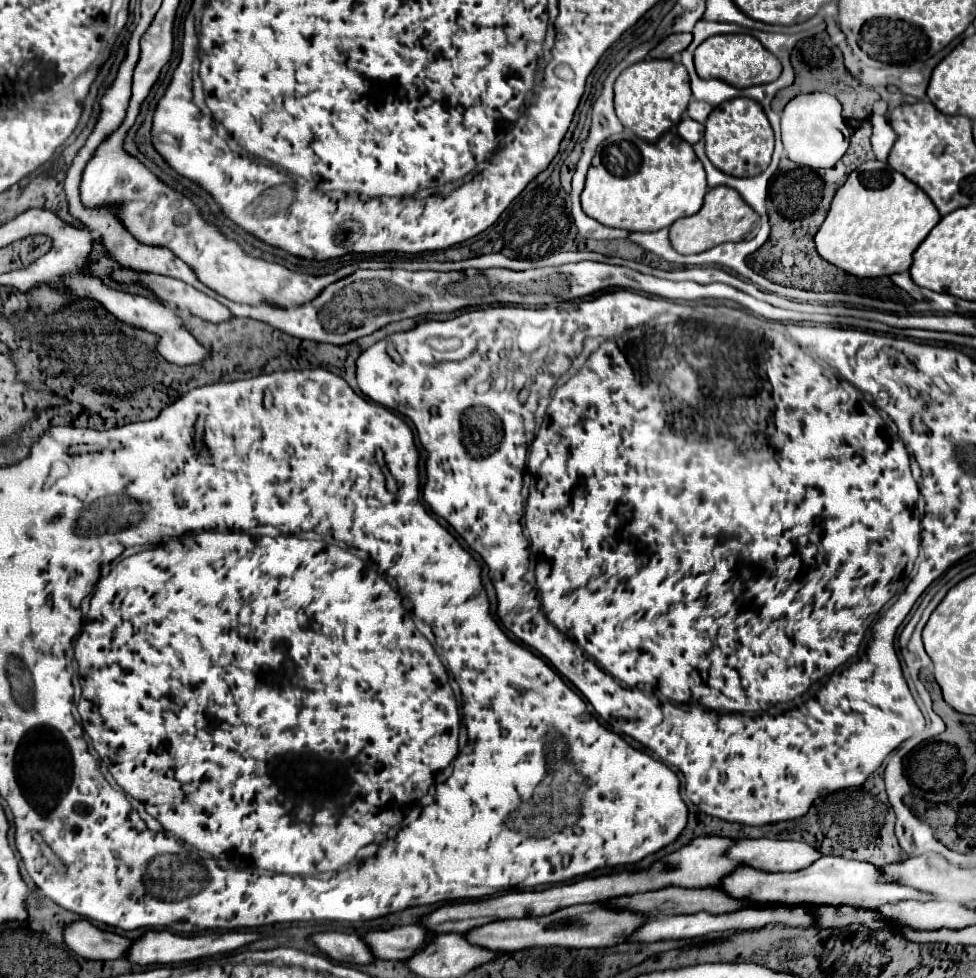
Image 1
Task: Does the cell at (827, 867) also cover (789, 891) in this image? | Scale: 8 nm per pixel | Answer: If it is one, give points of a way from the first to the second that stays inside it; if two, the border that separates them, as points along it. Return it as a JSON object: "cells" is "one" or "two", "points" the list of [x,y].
{"cells":"one","points":[[810,880]]}

